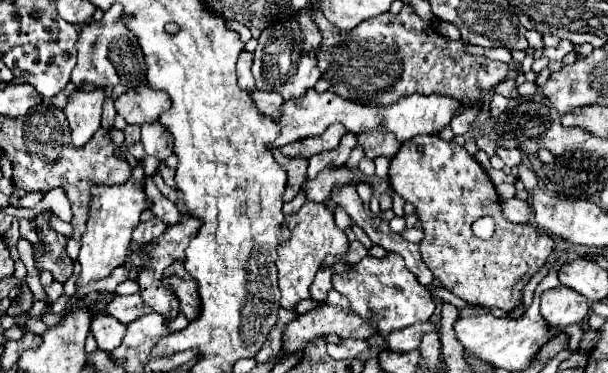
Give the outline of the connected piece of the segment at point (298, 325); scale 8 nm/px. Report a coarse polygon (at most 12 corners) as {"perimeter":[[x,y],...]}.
{"perimeter":[[324,302],[288,324],[284,352],[312,338],[338,334],[360,340],[376,324],[338,304]]}

